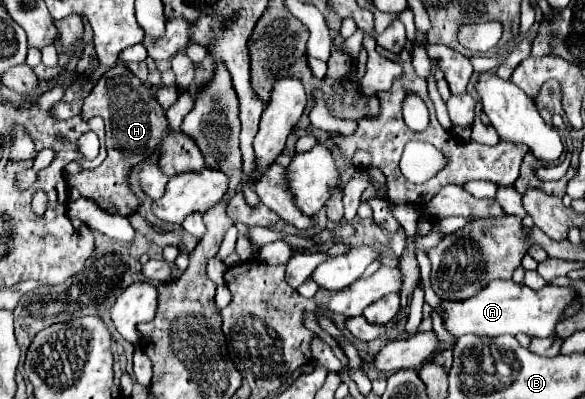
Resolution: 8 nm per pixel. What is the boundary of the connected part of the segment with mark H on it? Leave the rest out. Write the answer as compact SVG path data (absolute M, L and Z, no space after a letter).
M115 65L103 73L83 103L83 117L101 115L105 121L107 159L97 169L81 169L75 163L65 167L67 185L75 187L85 199L95 201L103 211L113 215L133 215L139 209L139 199L129 187L131 169L151 155L159 155L159 169L167 175L195 171L203 167L203 155L195 141L183 131L171 131L165 109L155 101L151 89L137 79L125 65Z

